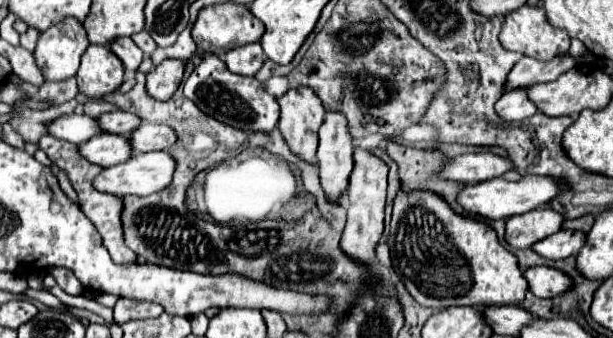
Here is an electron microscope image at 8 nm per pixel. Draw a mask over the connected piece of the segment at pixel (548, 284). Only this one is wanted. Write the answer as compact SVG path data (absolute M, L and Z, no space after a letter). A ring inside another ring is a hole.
M549 266L527 268L527 272L523 276L529 284L529 290L537 298L553 298L557 294L563 294L571 286L571 280L565 272L561 272L557 268L549 268Z

